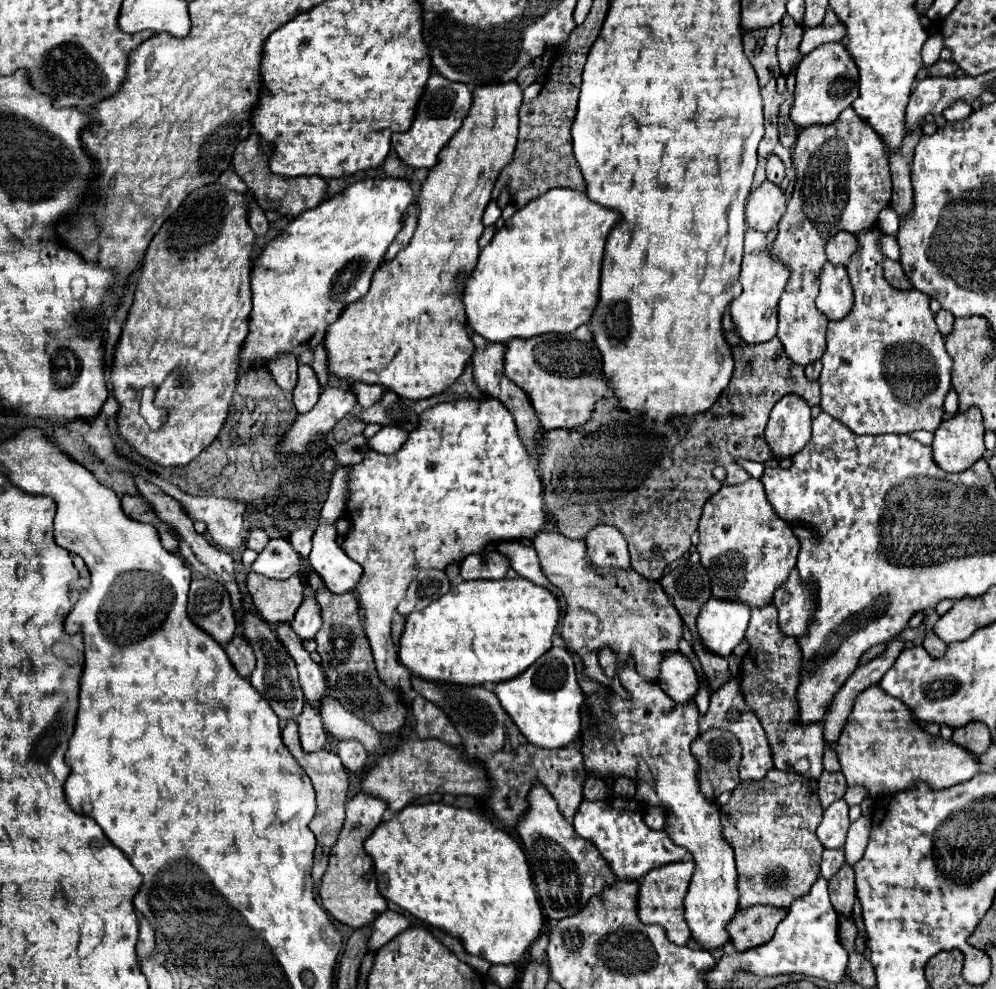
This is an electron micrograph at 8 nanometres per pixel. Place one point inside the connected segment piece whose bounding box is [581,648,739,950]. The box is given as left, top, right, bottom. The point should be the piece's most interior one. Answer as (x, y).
(617, 732)

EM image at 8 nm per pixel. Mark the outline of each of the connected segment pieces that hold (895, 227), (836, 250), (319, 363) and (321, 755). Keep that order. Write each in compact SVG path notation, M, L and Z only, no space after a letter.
M888 206L879 214L879 228L882 233L896 236L899 230L900 217L899 215Z
M837 232L825 246L827 260L831 264L841 264L841 266L849 262L849 256L855 250L857 250L857 242L855 242L855 236L849 232Z
M319 344L319 346L315 348L315 358L313 358L313 364L311 364L311 366L313 366L313 370L315 370L317 378L319 378L321 388L325 388L329 370L327 370L327 350L325 350L323 344Z
M289 722L285 728L283 728L283 744L287 746L287 750L291 752L291 756L295 758L295 762L303 768L303 772L311 778L313 782L313 788L315 788L315 794L317 794L317 814L313 816L309 828L311 832L315 834L317 838L317 848L315 848L315 864L313 864L313 884L315 884L315 890L319 888L321 884L321 876L327 868L327 858L329 858L329 848L337 842L337 836L343 828L343 820L345 820L345 802L347 802L347 792L349 792L349 778L347 778L347 770L343 768L339 756L335 752L329 752L329 750L319 750L319 752L303 752L301 744L299 744L299 736L297 736L297 724L295 722Z

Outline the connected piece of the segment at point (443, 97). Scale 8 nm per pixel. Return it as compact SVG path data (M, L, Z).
M433 72L419 98L411 128L407 132L393 134L391 138L395 152L407 166L433 168L437 164L437 154L453 138L453 134L461 128L461 122L467 116L469 108L471 108L471 90L461 82L445 80L441 74Z

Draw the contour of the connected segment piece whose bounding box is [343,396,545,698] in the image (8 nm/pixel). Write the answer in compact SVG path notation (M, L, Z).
M483 396L483 398L457 398L453 402L441 402L429 410L425 410L419 416L419 426L409 432L409 438L403 442L403 446L393 452L393 454L381 454L375 450L367 450L363 454L363 460L359 464L351 464L349 466L349 476L347 476L347 498L345 498L345 516L351 520L351 528L345 534L345 542L343 542L343 550L363 566L363 576L355 586L355 596L359 602L359 616L363 620L363 628L367 634L367 640L371 644L373 650L373 658L377 664L377 672L381 676L381 680L389 686L389 688L397 688L399 692L405 694L405 698L409 698L409 690L411 690L411 674L407 672L407 668L399 662L397 656L397 648L391 642L391 618L395 614L397 602L403 600L407 586L411 584L411 580L415 578L415 574L429 562L429 568L437 568L437 570L445 570L449 564L461 564L469 554L477 554L483 552L485 546L489 542L501 542L501 540L531 540L533 532L539 532L545 524L545 514L543 514L543 498L541 498L541 480L535 472L533 460L529 458L519 434L517 434L517 426L515 420L511 416L511 412L497 400L491 396Z

